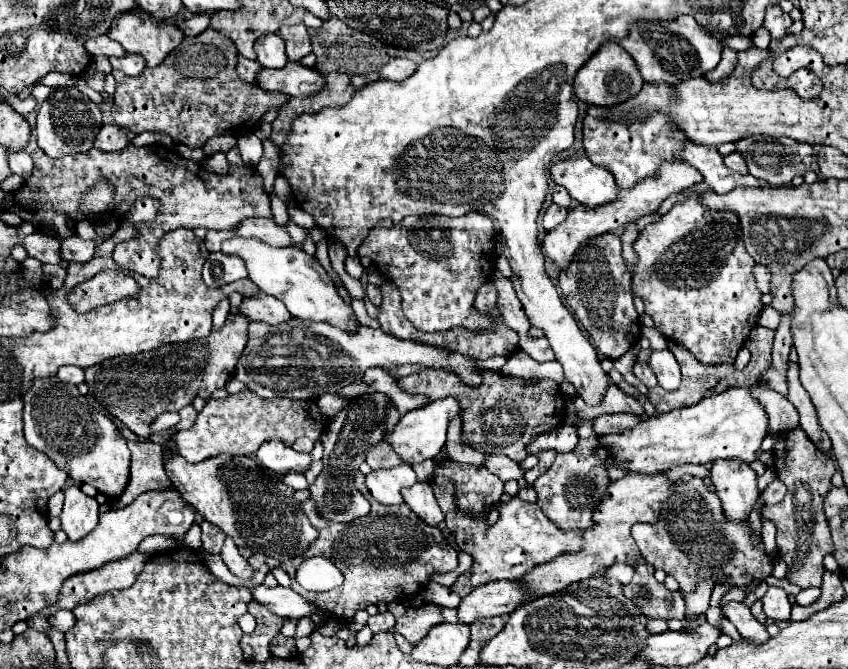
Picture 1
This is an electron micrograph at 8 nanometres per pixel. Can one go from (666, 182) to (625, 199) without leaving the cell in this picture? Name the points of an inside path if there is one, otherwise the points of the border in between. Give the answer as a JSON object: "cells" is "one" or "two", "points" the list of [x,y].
{"cells":"one","points":[[647,194]]}

